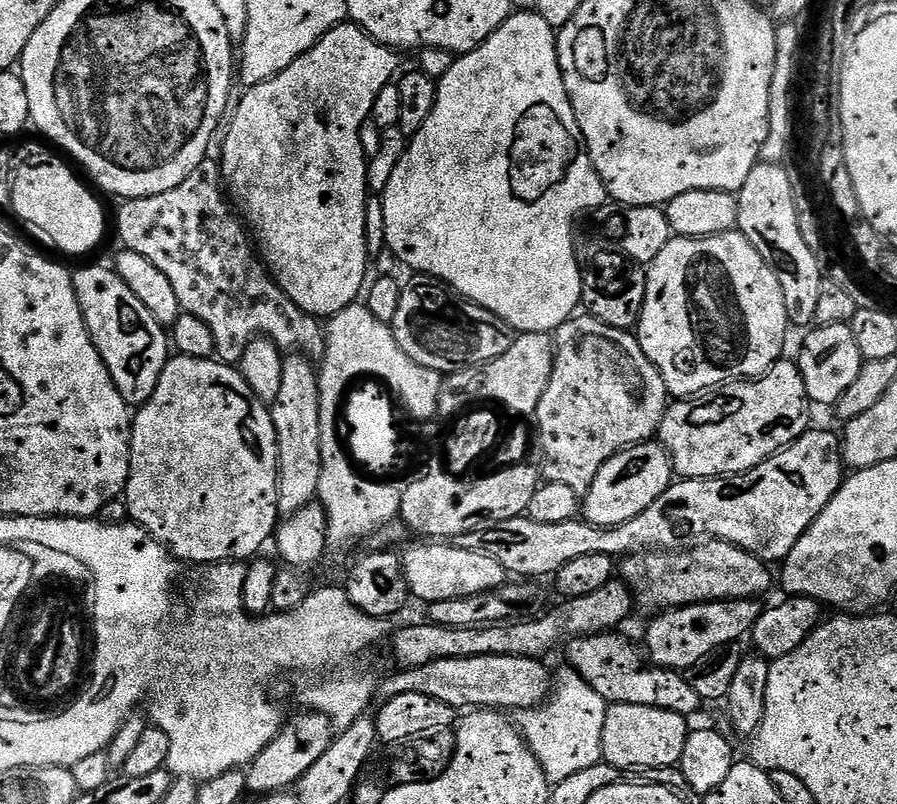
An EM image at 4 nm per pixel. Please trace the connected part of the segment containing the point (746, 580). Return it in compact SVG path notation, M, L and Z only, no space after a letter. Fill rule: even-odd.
M715 538L701 544L704 545L692 552L692 568L680 568L676 554L632 554L623 561L625 564L621 568L619 565L619 575L634 585L639 603L641 600L660 610L683 608L685 604L709 604L711 600L760 598L774 584L773 573L771 576L764 569L767 568L765 561L759 560L744 548Z

